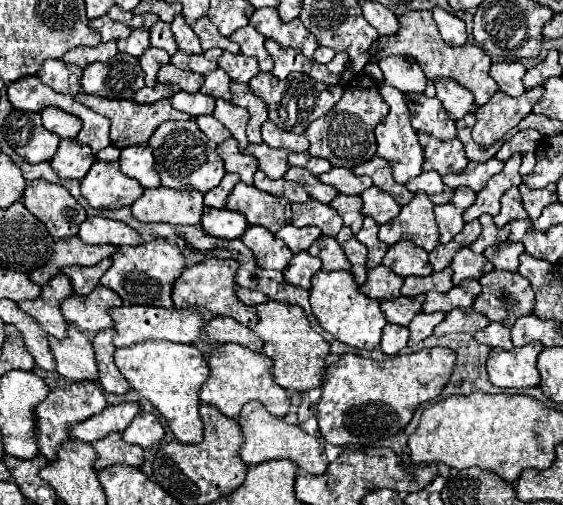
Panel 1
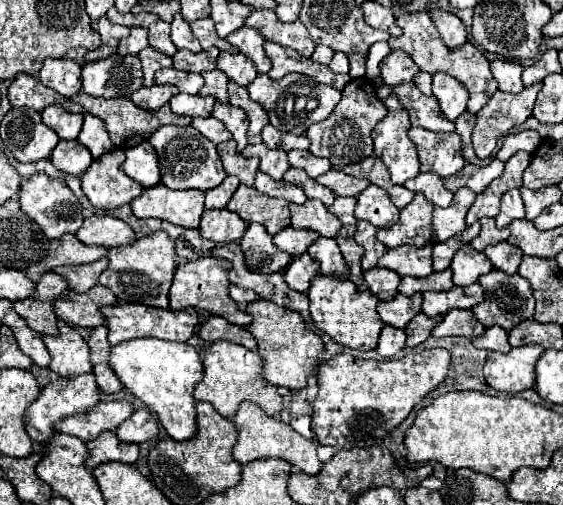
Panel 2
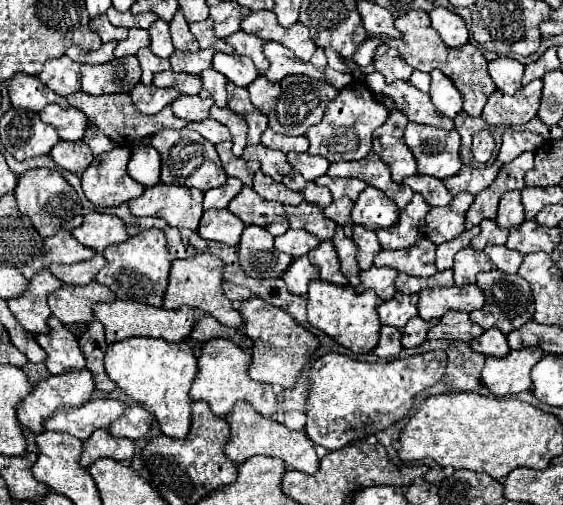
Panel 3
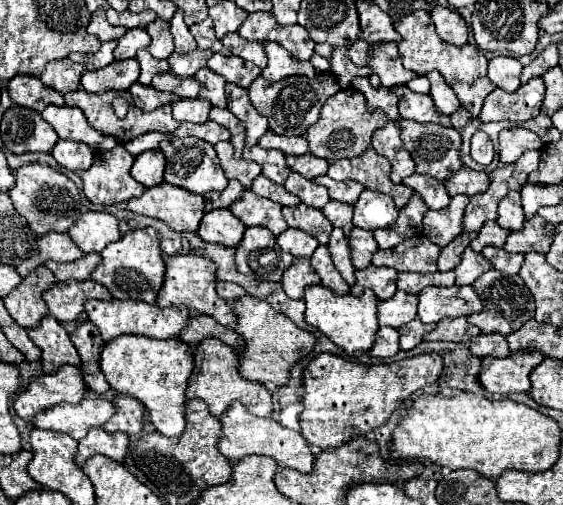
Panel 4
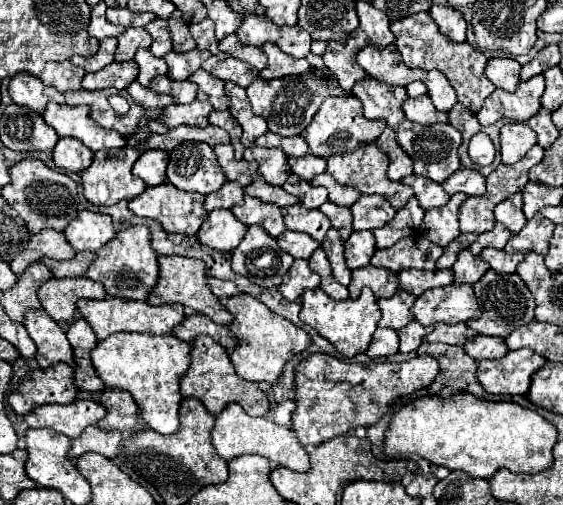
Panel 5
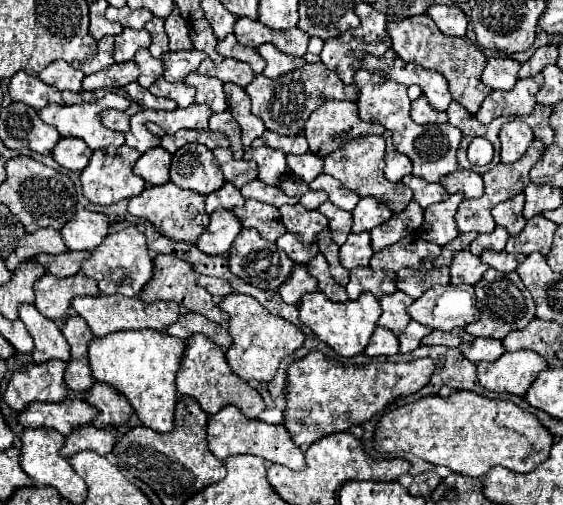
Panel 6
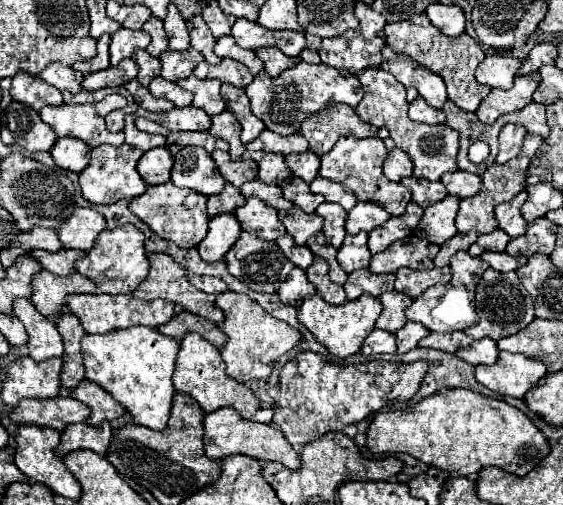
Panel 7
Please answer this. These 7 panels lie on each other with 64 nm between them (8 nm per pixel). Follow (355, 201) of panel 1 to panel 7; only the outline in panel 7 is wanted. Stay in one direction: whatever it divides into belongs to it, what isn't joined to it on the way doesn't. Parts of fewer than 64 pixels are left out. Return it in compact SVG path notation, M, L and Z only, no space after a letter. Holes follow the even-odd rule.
M324 202L316 214L324 220L324 226L322 226L322 232L326 236L326 240L334 246L334 248L340 248L342 246L342 240L346 236L346 230L344 230L344 222L346 222L346 210L340 206L340 204L332 204L332 202Z

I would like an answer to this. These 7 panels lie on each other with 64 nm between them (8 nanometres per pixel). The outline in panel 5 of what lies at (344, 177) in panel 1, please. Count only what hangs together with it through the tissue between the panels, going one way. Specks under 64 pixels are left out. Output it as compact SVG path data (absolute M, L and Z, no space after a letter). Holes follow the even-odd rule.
M318 174L312 180L312 184L314 186L324 186L328 190L328 200L338 204L338 206L350 208L360 198L360 192L356 188L346 188L346 186L338 184L330 174Z

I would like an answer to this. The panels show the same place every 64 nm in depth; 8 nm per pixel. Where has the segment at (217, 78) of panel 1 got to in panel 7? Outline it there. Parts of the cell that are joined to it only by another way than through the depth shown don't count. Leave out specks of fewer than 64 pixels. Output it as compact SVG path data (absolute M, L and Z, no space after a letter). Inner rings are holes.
M188 76L184 80L178 80L178 86L190 90L194 94L192 106L202 108L208 116L216 116L226 108L220 96L220 86L222 86L220 80L198 80L196 76Z

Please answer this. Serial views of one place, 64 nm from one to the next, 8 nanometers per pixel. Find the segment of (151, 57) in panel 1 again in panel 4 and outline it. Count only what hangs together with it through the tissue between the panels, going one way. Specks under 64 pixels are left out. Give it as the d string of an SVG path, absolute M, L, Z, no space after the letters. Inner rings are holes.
M142 50L136 54L136 60L140 62L140 84L150 84L152 76L160 72L168 72L168 62L166 60L156 60L148 50Z

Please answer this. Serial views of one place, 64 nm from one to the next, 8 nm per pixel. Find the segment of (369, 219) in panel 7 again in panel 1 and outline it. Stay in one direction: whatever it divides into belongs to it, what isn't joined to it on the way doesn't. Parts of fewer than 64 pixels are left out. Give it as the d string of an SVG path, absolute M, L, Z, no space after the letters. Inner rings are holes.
M376 186L368 188L366 192L362 192L360 198L362 198L362 208L360 208L362 216L374 218L374 222L376 222L378 226L388 224L388 222L394 220L394 218L398 216L398 212L400 212L400 206L394 202L394 198L392 198L388 192L378 190Z

